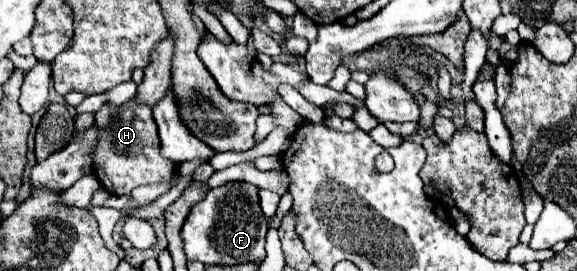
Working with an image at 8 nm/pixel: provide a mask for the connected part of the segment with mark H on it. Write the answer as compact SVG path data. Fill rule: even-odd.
M125 102L119 108L115 108L115 104L105 104L95 114L95 124L101 128L95 154L95 176L111 194L117 196L117 192L131 192L141 184L169 180L177 170L175 162L169 162L159 154L157 124L151 116L151 108L133 102Z

